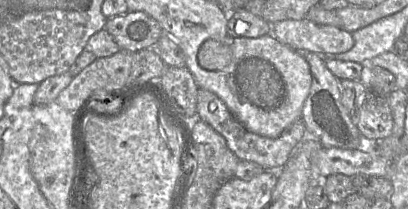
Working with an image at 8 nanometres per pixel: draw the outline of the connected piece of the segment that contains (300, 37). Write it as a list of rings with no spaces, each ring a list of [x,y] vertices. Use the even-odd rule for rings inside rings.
[[[306,18],[285,19],[271,25],[271,34],[296,51],[319,55],[338,54],[349,51],[354,45],[350,32],[331,25],[317,24]]]

